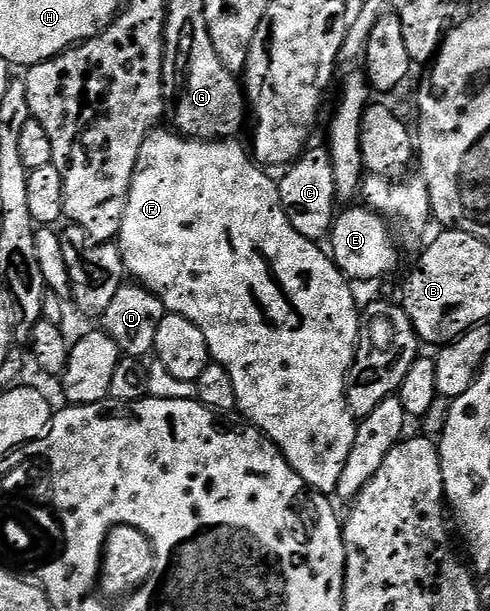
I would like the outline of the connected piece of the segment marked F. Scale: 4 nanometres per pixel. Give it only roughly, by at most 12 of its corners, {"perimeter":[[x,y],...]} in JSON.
{"perimeter":[[156,128],[117,245],[334,495],[352,283],[239,140]]}

